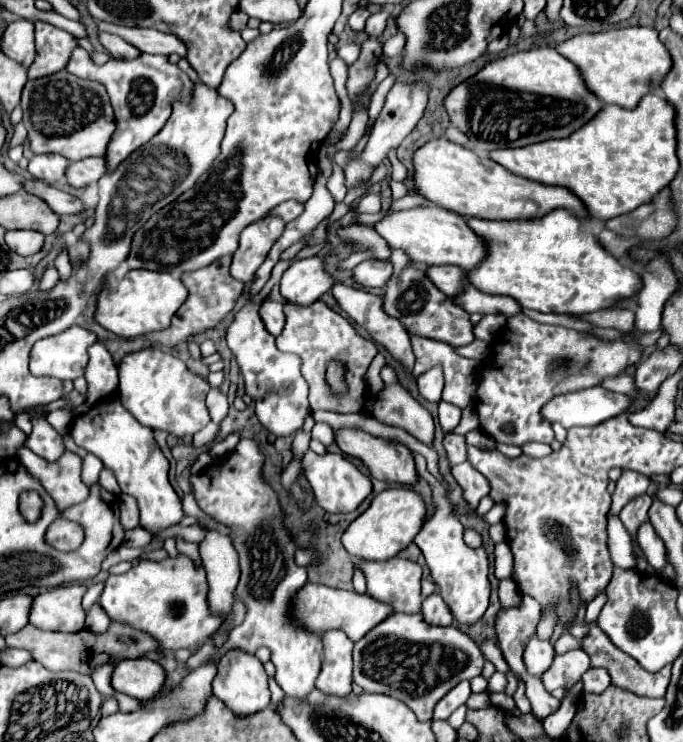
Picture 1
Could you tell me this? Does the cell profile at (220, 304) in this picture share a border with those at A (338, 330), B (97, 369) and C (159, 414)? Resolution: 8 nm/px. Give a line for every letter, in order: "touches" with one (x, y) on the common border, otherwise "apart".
A: apart
B: touches (109, 352)
C: touches (133, 350)

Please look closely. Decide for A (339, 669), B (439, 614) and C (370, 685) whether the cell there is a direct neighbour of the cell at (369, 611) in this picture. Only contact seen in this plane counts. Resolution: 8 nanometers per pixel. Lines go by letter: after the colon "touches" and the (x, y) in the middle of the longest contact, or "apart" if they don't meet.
A: touches (340, 631)
B: apart
C: touches (374, 626)

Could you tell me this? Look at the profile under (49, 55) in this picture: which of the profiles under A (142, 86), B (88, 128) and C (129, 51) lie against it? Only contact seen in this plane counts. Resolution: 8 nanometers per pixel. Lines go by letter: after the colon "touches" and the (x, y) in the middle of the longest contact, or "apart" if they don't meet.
A: touches (69, 57)
B: touches (47, 75)
C: apart

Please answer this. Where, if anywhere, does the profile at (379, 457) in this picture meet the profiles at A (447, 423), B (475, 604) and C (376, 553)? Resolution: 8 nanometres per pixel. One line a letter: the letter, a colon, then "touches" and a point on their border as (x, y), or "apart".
A: apart
B: touches (415, 464)
C: touches (401, 485)

